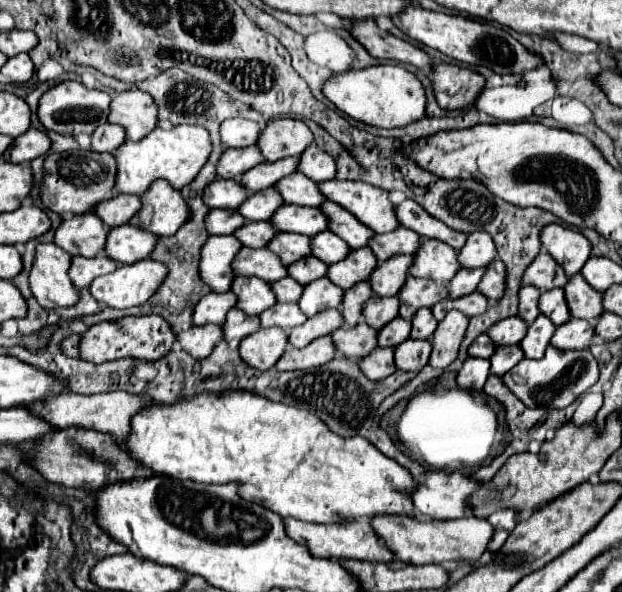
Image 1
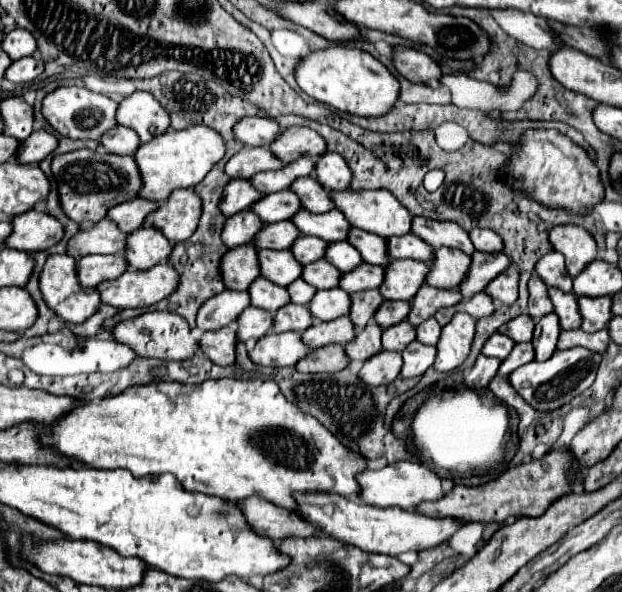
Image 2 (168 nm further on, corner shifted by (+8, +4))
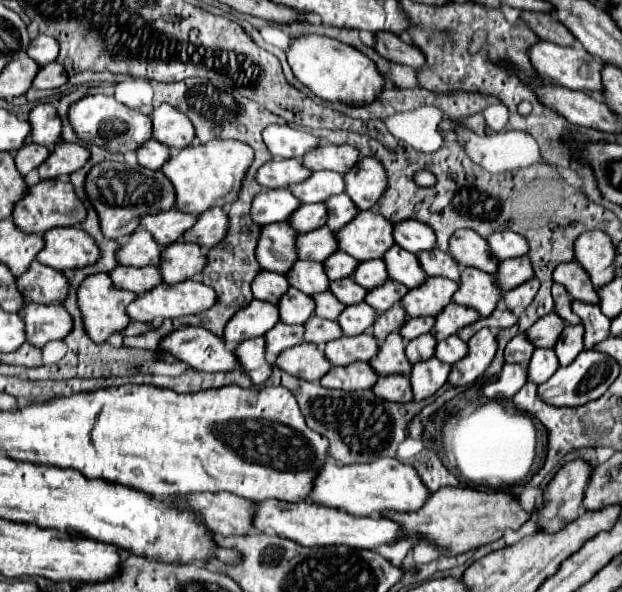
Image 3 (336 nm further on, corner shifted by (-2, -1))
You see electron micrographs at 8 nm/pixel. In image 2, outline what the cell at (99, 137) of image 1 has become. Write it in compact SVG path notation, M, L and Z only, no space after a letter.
M118 126L116 130L112 130L112 134L104 134L104 138L100 138L100 144L112 154L132 154L142 142L140 136L130 128Z

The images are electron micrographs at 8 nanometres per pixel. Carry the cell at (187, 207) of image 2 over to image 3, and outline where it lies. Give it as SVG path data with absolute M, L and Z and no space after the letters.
M210 207L210 211L206 211L204 215L198 215L194 227L190 231L186 231L184 241L198 243L200 247L210 249L224 239L226 229L228 229L228 215L224 213L224 209Z

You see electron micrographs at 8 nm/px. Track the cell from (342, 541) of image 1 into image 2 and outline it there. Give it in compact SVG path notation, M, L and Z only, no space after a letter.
M260 496L244 498L236 502L236 508L244 514L248 526L260 536L272 538L274 542L284 540L286 536L322 536L308 526L294 510L280 508Z

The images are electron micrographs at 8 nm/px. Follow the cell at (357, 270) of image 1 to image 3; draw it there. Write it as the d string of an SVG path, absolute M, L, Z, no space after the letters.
M388 279L382 287L374 287L374 291L368 291L364 301L370 307L374 307L378 313L382 313L382 311L390 309L394 303L398 303L406 295L406 291L408 289L402 283Z

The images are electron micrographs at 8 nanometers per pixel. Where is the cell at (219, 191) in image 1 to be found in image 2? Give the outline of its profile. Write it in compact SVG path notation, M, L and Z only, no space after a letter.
M230 180L224 190L224 202L220 202L220 210L224 210L224 216L234 216L250 210L260 198L264 198L264 194L258 192L248 180Z

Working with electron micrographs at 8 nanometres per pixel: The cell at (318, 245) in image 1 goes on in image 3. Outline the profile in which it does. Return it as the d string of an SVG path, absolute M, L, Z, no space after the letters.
M370 259L370 263L358 263L358 267L354 269L352 279L366 289L374 289L388 279L386 265L380 259Z

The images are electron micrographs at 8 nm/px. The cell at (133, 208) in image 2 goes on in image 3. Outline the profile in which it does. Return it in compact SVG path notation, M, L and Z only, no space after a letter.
M170 209L158 215L144 215L140 227L150 231L150 235L154 237L154 241L158 241L158 245L166 245L180 239L184 231L194 225L194 221L196 221L194 215Z

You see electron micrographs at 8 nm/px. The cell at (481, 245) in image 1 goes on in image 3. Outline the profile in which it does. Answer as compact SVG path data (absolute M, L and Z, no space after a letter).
M496 231L488 237L488 245L492 253L502 261L502 259L512 259L512 257L522 257L528 253L526 239L514 231Z

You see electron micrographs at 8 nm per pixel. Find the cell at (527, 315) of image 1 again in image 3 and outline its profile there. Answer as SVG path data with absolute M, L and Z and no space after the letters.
M554 283L554 285L552 285L552 297L554 297L554 313L556 313L556 315L562 315L562 319L564 319L566 325L576 325L576 323L580 323L578 315L574 317L572 309L570 309L572 297L568 295L568 291L566 291L560 283Z

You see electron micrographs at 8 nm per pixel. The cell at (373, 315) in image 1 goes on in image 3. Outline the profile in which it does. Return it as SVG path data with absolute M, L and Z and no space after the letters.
M422 317L422 319L406 319L400 335L406 339L406 343L422 333L428 333L434 325L434 317Z

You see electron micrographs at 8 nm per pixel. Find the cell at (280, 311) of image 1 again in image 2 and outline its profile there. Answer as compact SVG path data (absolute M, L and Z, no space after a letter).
M300 304L284 306L284 310L278 310L274 314L274 318L276 318L276 324L274 324L276 334L288 332L288 330L304 332L306 328L310 328L314 324L314 318L312 318L308 306L300 306Z

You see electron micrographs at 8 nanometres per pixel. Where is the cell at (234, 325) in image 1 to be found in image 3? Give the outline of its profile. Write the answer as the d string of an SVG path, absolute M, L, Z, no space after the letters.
M278 323L278 327L270 329L264 339L266 340L266 360L275 365L278 353L282 353L284 349L296 345L302 341L302 325L286 325L286 323Z

